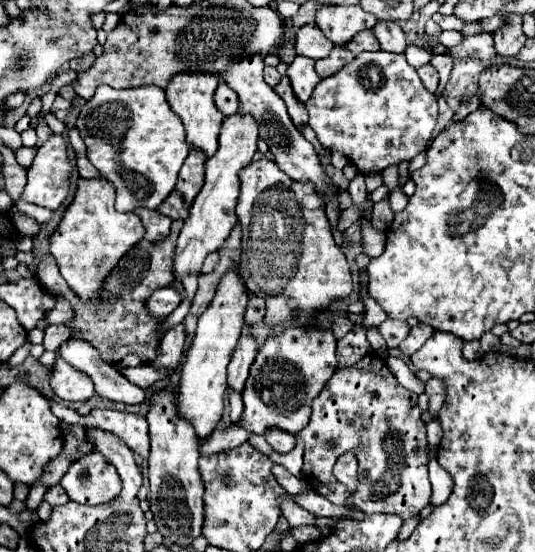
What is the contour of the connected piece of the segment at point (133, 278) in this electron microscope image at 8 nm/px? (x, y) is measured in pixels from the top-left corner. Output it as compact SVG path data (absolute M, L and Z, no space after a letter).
M182 219L173 221L172 235L168 235L164 241L150 243L142 239L128 251L128 255L124 255L124 259L120 259L120 263L110 271L108 279L104 279L104 307L88 307L82 303L72 305L74 319L66 323L72 327L72 337L92 343L106 363L116 363L130 353L138 355L142 363L152 363L156 359L162 337L162 319L152 319L144 303L152 291L174 283L172 255L182 225Z

